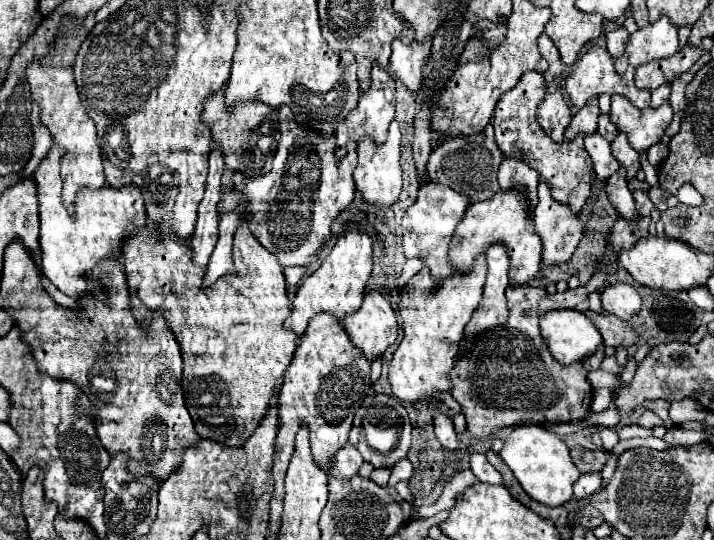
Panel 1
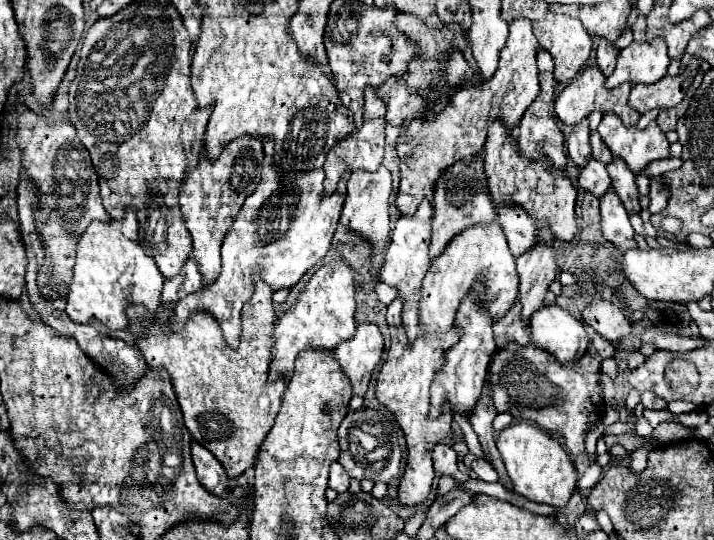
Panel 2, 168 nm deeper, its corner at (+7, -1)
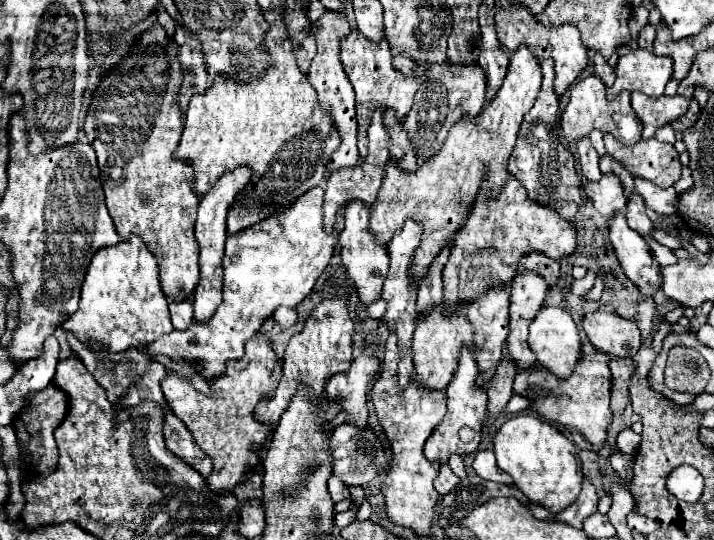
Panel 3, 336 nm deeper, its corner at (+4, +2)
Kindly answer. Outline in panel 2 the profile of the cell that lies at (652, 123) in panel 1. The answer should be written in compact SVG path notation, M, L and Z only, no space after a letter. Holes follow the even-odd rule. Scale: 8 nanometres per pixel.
M607 113L603 115L597 131L605 145L635 173L639 173L647 163L655 159L669 157L669 141L655 121L645 129L637 129L625 127L617 115Z

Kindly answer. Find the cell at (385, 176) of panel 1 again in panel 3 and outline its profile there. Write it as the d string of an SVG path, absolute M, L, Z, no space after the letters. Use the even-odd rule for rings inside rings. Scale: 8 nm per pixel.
M358 200L346 206L344 218L346 218L346 226L340 232L340 246L342 246L342 264L346 268L346 274L358 294L358 300L362 304L372 304L380 298L382 292L382 284L386 280L388 274L388 252L382 244L376 242L376 238L372 236L372 232L368 230L368 220L370 220L370 212L372 208L368 208L366 204L360 204Z

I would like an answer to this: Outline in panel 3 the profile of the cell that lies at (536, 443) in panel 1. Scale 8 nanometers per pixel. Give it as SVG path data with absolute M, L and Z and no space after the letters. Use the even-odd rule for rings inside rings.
M522 414L510 418L494 436L494 454L498 466L508 472L532 504L544 506L552 514L566 510L580 494L582 470L576 460L576 446L550 422Z

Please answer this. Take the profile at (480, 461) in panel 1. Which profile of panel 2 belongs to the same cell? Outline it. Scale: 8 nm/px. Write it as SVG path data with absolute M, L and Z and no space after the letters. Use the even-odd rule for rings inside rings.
M475 459L475 461L471 463L471 469L477 473L477 477L479 477L481 481L487 481L487 483L495 483L495 481L499 481L495 469L493 469L485 459Z

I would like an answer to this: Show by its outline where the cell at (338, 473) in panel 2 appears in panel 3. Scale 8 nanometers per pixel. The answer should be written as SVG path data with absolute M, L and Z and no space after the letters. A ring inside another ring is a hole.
M330 476L330 478L328 478L328 492L330 492L330 498L332 498L334 504L338 504L340 500L350 498L348 486L340 484L340 480L336 480L336 476Z

